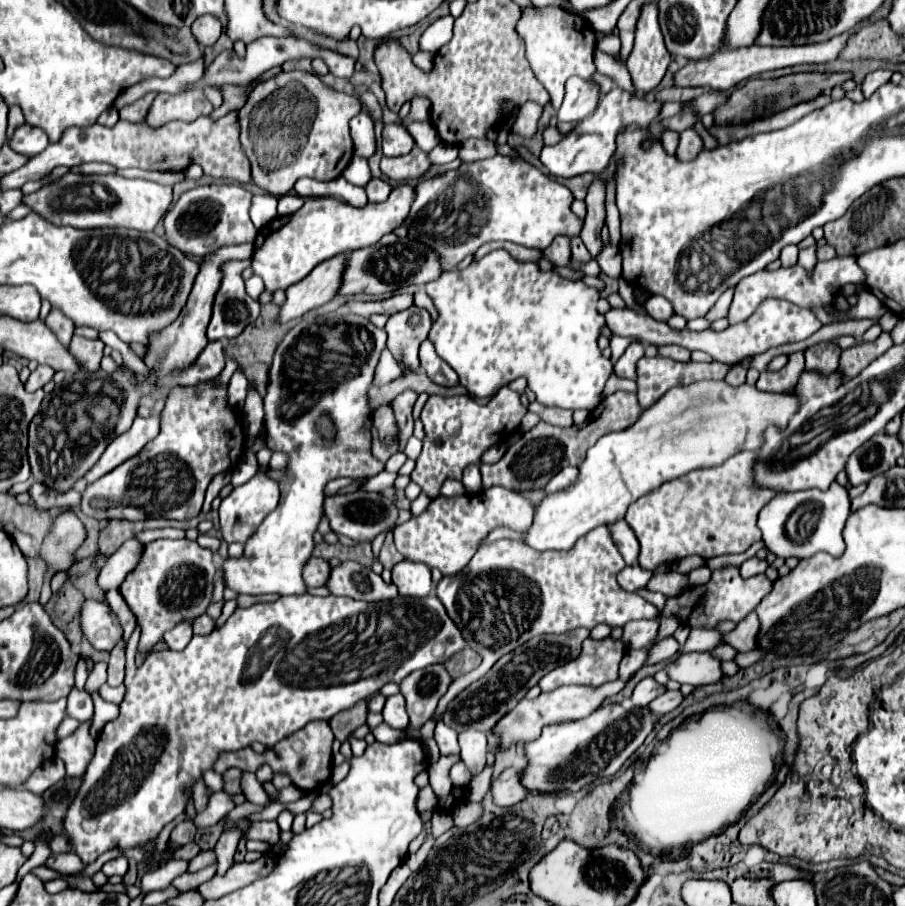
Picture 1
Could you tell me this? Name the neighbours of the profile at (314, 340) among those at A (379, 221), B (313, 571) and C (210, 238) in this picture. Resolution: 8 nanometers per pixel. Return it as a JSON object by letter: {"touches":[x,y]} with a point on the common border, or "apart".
{"A":"apart","B":{"touches":[302,573]},"C":"apart"}

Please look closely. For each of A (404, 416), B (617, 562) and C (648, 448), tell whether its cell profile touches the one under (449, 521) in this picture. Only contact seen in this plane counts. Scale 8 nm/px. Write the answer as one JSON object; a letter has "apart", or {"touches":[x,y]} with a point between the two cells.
{"A":"apart","B":{"touches":[462,568]},"C":{"touches":[531,521]}}

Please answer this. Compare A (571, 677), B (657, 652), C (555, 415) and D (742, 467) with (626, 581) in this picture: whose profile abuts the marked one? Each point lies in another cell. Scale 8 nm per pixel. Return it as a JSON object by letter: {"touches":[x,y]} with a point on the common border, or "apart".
{"A":"apart","B":"apart","C":"apart","D":{"touches":[644,568]}}

